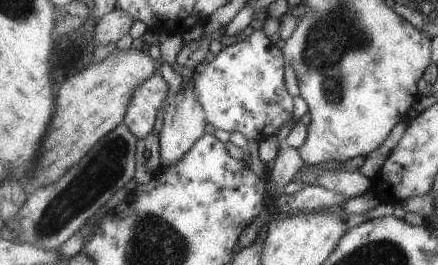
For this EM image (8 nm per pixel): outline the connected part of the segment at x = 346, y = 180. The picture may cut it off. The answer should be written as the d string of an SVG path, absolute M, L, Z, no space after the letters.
M303 167L297 173L301 176L299 182L327 188L327 190L339 192L347 198L361 196L372 188L373 179L362 176L359 170L354 172L349 172L349 170L322 172L322 170L316 169L311 172L309 168Z

